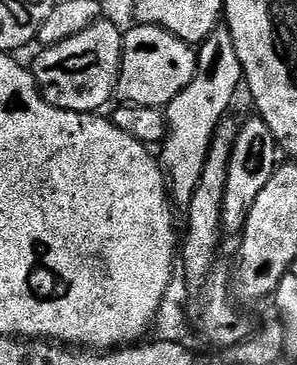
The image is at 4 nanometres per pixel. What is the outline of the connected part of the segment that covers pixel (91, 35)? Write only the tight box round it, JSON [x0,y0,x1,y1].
[32,19,124,113]

